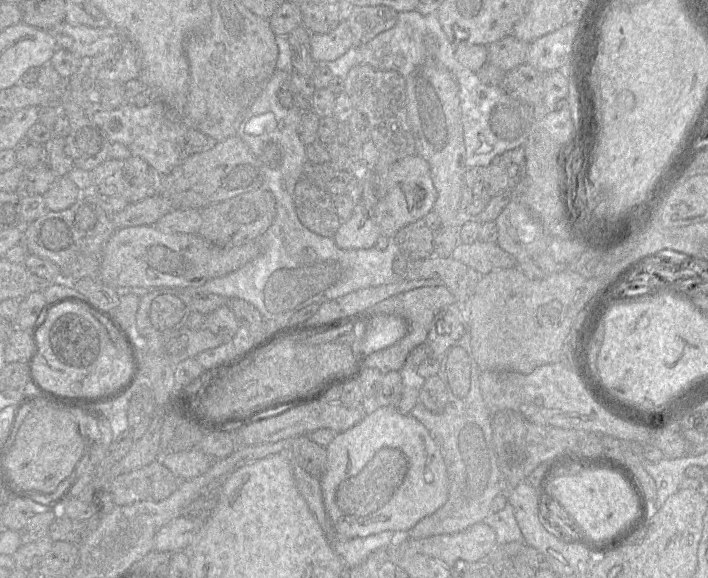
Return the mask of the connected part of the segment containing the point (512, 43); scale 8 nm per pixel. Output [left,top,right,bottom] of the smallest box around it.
[487,34,528,72]

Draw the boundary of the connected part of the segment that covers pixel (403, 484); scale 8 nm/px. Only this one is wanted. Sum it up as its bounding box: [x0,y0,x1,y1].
[320,405,449,539]

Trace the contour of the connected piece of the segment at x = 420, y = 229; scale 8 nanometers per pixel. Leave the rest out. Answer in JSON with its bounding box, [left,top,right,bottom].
[394,218,434,261]

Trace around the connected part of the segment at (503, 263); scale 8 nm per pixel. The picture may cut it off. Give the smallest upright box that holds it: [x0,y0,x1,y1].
[450,240,516,276]

